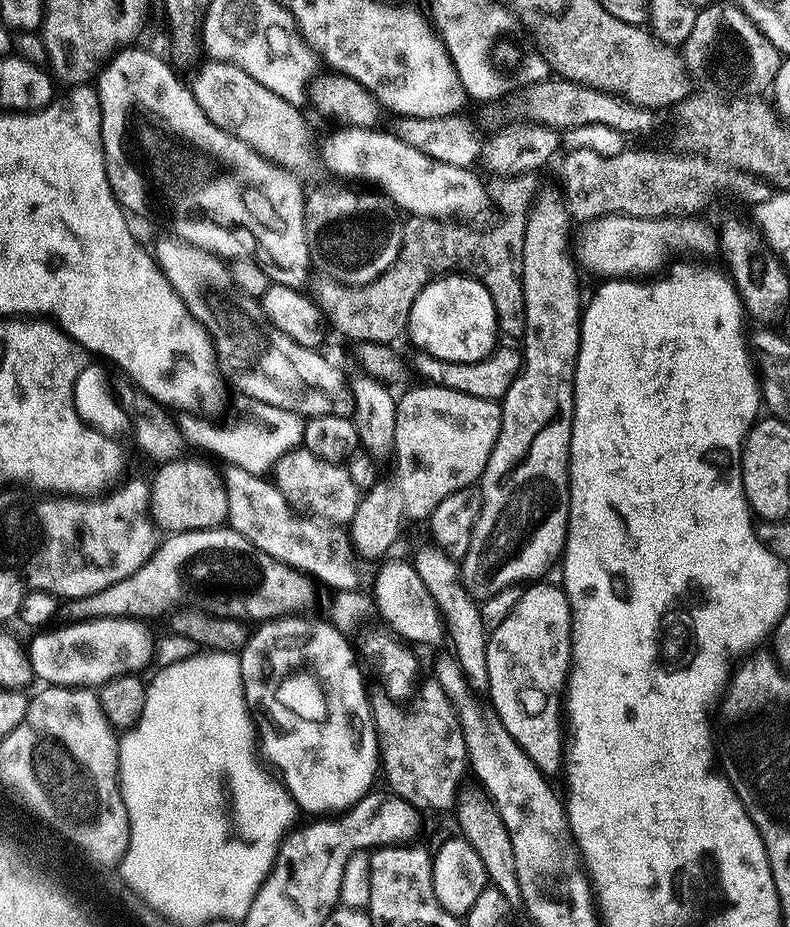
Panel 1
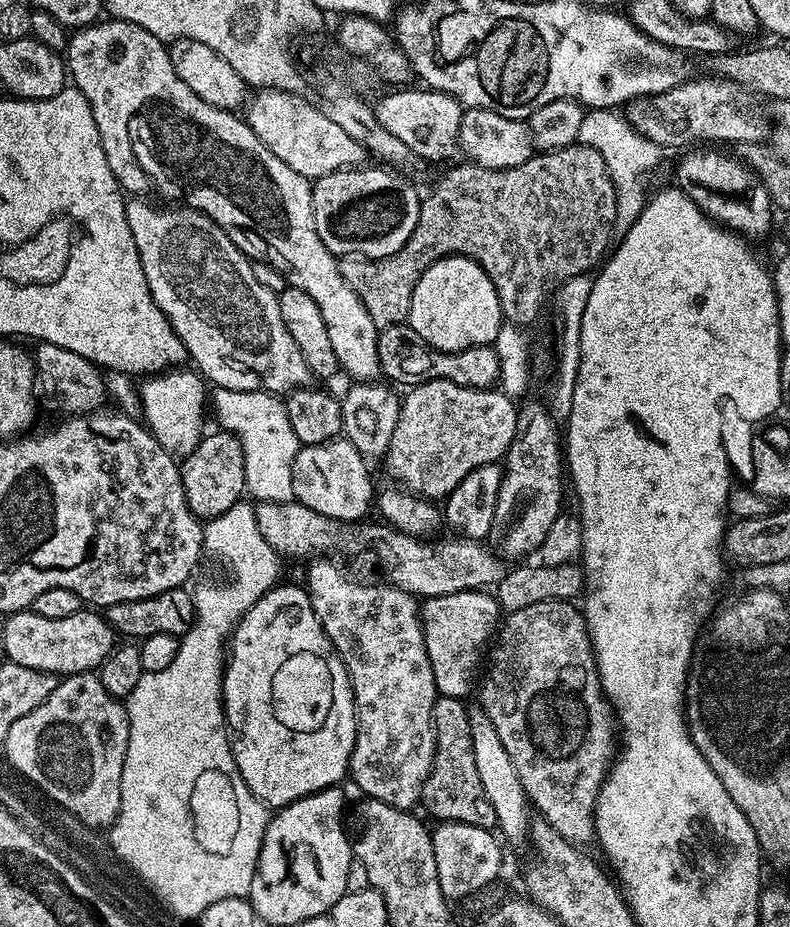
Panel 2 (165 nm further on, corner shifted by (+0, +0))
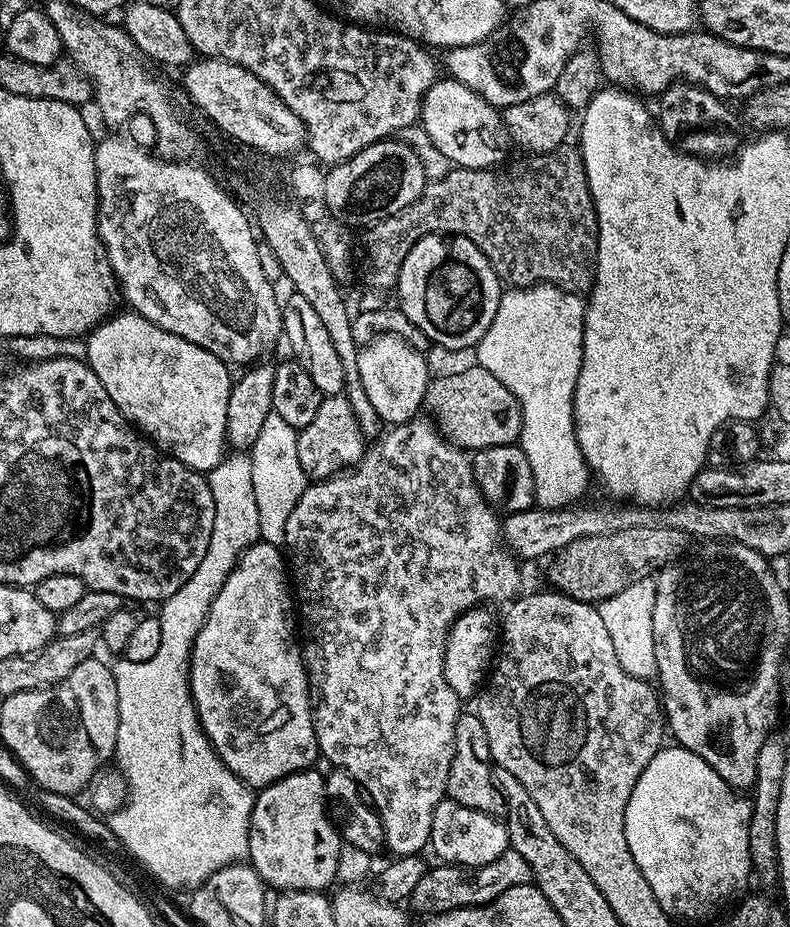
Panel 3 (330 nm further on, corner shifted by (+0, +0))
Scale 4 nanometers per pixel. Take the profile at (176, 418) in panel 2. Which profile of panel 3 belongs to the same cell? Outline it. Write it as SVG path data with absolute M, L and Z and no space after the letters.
M123 311L101 320L87 333L86 363L98 374L98 382L110 394L110 402L161 452L167 452L195 472L211 472L226 455L226 402L230 402L234 383L233 373L228 373L229 365L210 354L210 350L194 346L194 342L186 342L186 338L162 330L162 326L154 326L154 322L137 312Z

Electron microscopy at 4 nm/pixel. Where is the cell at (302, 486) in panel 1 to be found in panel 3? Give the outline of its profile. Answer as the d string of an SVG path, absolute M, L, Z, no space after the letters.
M343 394L325 396L322 406L314 413L310 426L298 432L298 462L302 462L302 470L309 481L324 480L351 468L362 459L366 439L359 429L358 420L354 416L353 407Z

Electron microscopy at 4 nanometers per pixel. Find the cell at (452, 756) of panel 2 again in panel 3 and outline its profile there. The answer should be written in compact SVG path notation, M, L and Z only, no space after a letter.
M461 711L454 726L454 758L446 778L447 799L458 802L458 806L470 806L470 810L482 810L482 814L507 817L506 798L494 782L493 767L490 742L486 742L486 726L482 726L482 718L478 718L475 711Z

